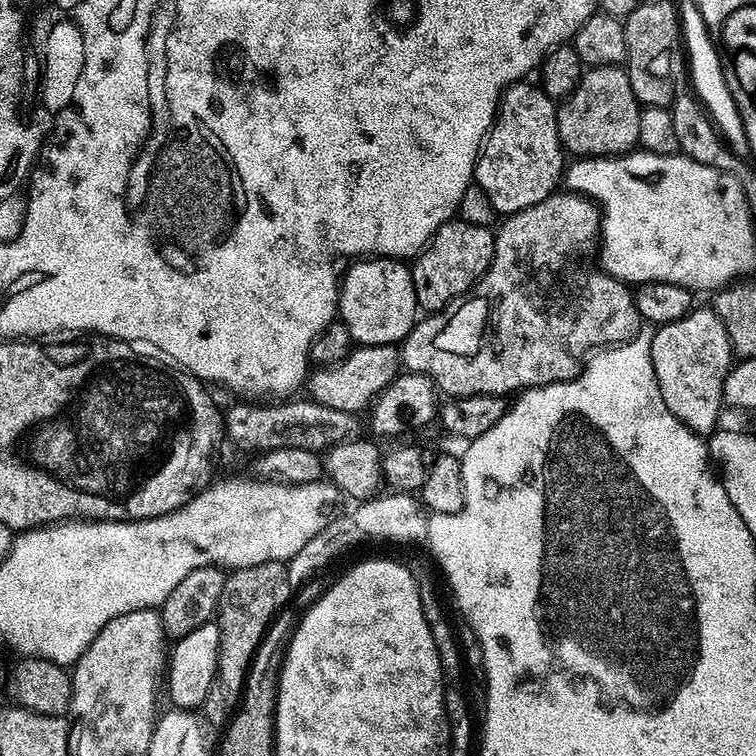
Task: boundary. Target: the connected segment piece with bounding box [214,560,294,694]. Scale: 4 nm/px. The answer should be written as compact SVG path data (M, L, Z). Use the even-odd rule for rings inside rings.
M279 560L262 562L258 566L246 566L229 571L224 577L222 594L216 607L214 622L220 631L220 649L216 673L223 675L223 685L230 694L244 690L244 679L264 632L276 619L280 608L294 596L294 586L288 580L287 563Z

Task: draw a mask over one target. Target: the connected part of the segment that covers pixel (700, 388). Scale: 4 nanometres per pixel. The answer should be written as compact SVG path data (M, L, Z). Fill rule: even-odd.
M693 307L677 321L659 325L652 333L650 358L660 397L670 414L694 433L711 433L717 427L720 406L725 403L724 383L734 364L732 344L711 307Z

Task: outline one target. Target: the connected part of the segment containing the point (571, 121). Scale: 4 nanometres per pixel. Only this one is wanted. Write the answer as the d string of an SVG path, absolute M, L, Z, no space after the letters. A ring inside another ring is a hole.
M589 67L570 95L559 101L556 130L565 153L576 158L607 158L627 154L640 138L642 105L630 90L630 78L623 67Z

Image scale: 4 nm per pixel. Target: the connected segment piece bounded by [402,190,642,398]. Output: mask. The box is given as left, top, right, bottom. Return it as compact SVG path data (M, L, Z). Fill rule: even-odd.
M557 190L534 206L511 213L505 220L508 221L494 232L490 266L471 291L447 313L448 321L436 332L437 317L425 315L417 319L412 333L402 341L403 367L430 377L448 398L478 394L507 397L508 392L516 394L542 384L573 380L580 375L589 353L624 344L634 339L642 327L629 285L603 270L588 272L584 264L568 264L568 260L579 254L580 247L595 236L597 239L601 231L602 212L597 201L571 190Z

